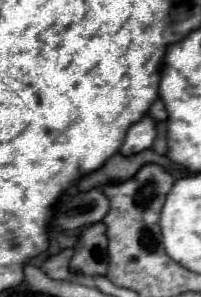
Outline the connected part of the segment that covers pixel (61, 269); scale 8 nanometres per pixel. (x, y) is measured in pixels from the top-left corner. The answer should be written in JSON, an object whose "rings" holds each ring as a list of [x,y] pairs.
{"rings":[[[64,249],[60,251],[58,255],[52,255],[48,257],[44,263],[42,263],[42,271],[54,279],[74,279],[68,271],[68,261],[72,257],[72,249]]]}

